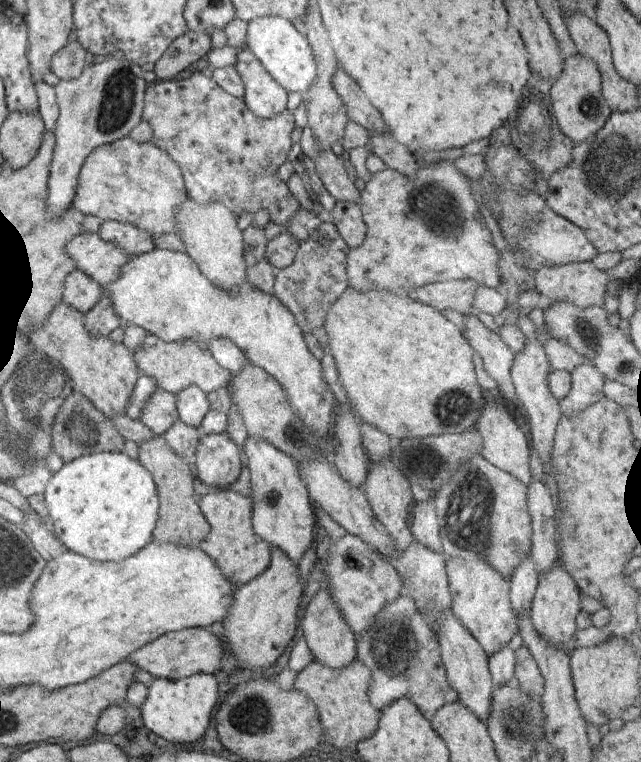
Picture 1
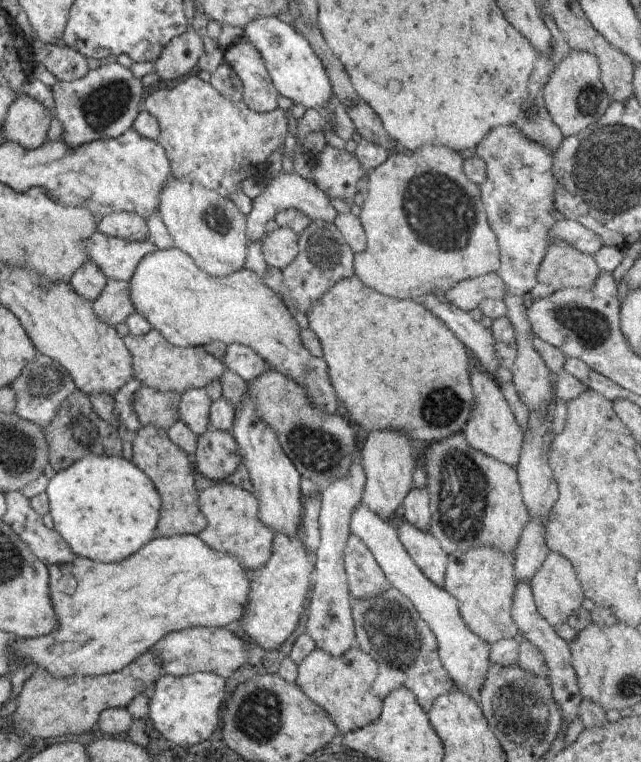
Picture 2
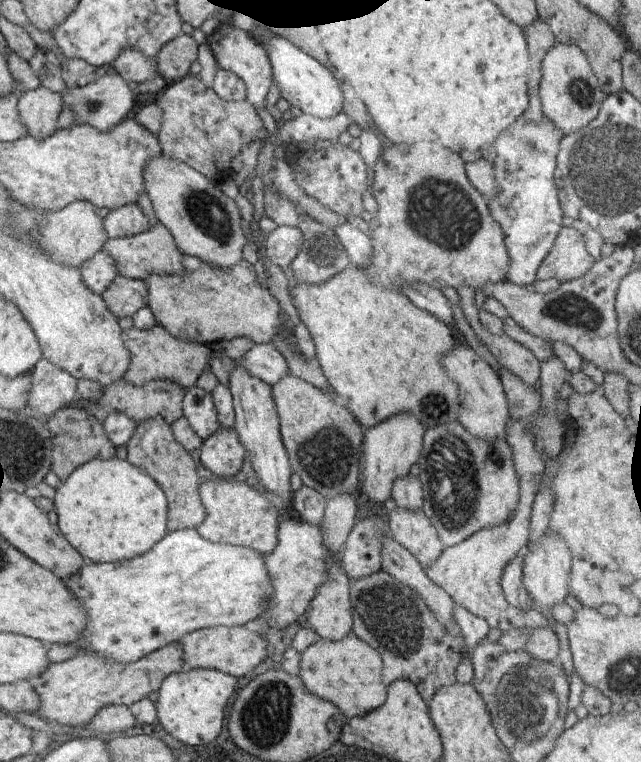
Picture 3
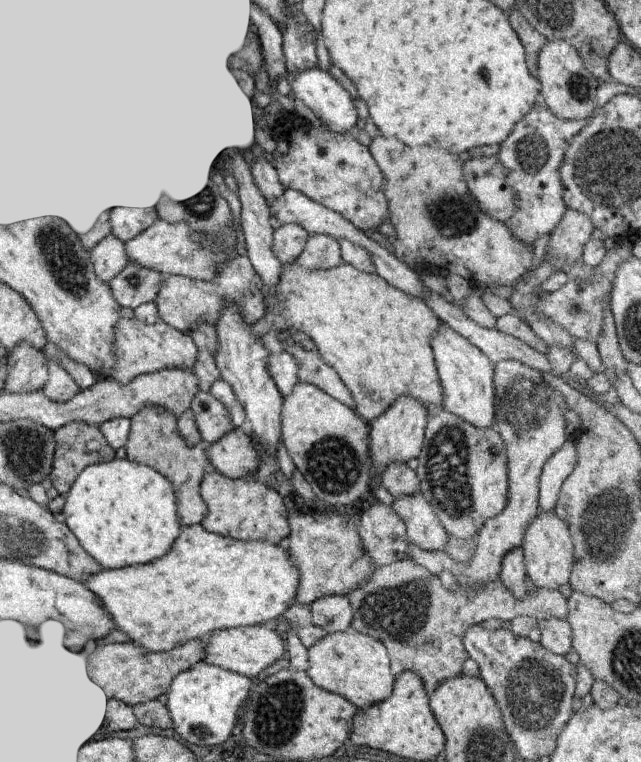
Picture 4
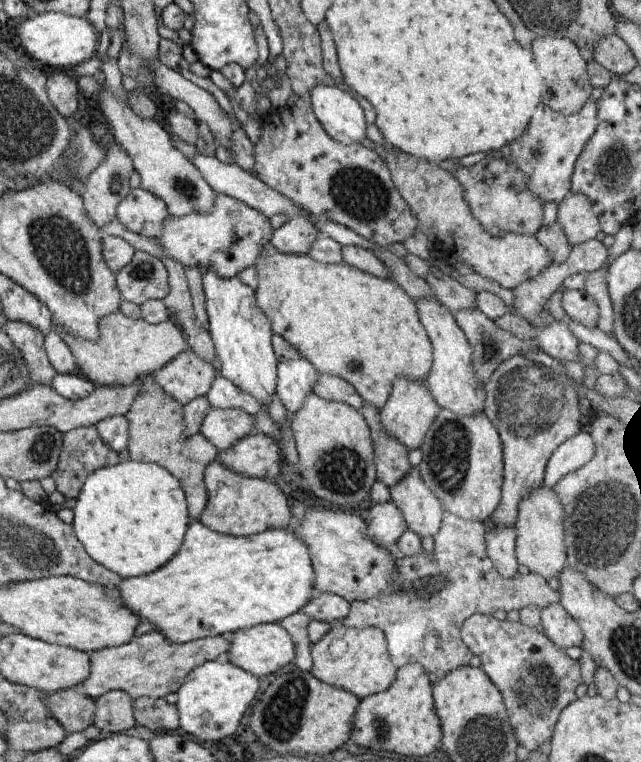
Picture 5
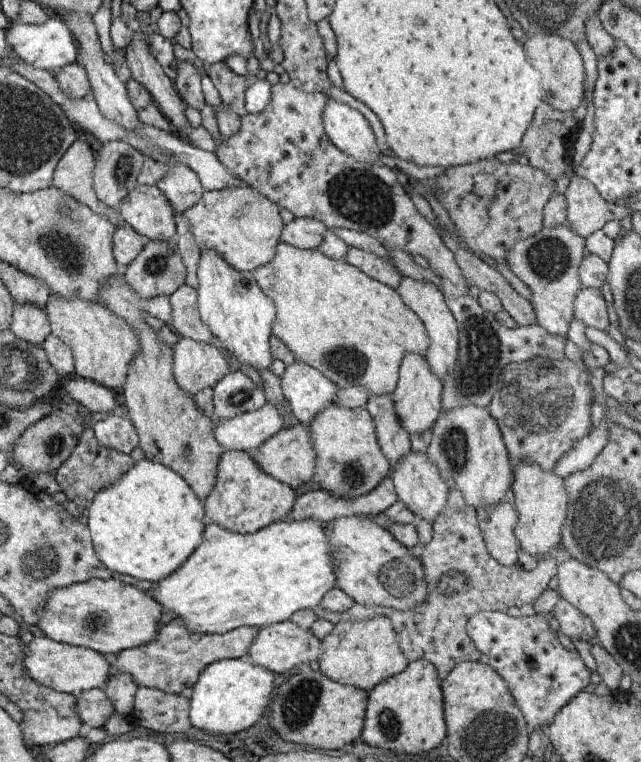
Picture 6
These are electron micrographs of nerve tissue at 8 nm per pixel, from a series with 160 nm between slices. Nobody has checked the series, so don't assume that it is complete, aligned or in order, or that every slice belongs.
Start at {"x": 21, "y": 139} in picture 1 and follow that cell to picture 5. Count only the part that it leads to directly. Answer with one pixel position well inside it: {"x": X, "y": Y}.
{"x": 62, "y": 90}

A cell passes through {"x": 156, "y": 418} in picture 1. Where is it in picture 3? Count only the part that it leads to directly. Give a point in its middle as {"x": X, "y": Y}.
{"x": 164, "y": 398}

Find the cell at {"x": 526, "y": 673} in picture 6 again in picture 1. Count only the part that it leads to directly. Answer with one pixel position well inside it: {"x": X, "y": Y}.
{"x": 516, "y": 723}

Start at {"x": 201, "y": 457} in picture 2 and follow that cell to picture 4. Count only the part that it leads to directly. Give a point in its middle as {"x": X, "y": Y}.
{"x": 236, "y": 456}

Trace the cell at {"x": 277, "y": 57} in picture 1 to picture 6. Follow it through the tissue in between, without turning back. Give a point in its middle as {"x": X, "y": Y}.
{"x": 348, "y": 129}

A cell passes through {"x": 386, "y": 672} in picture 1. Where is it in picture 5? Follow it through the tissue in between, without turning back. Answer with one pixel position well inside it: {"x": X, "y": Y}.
{"x": 423, "y": 620}

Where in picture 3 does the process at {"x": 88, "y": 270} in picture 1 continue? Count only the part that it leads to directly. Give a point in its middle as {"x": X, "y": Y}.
{"x": 153, "y": 252}

